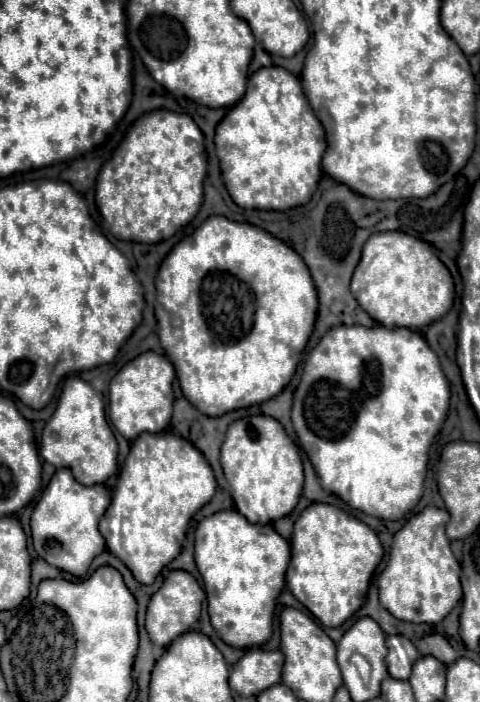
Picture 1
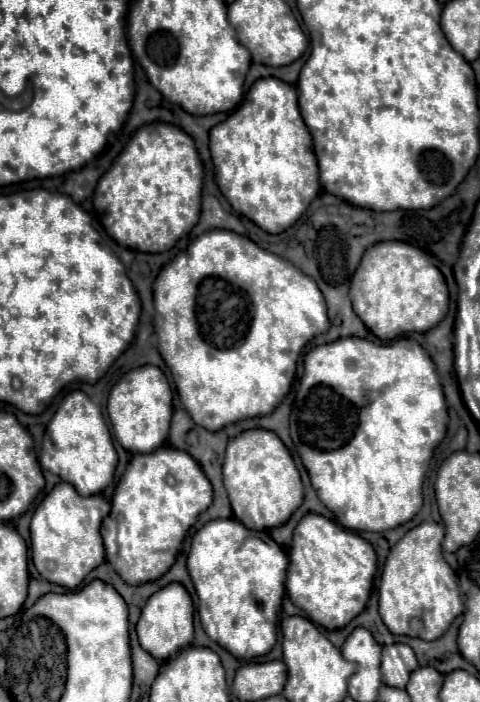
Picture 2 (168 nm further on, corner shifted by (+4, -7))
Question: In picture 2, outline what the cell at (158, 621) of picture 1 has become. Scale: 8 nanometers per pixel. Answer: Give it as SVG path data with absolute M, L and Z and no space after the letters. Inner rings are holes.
M170 582L168 586L152 594L142 608L136 632L140 638L140 646L160 662L168 660L170 656L174 656L174 652L190 644L194 636L194 604L186 588L180 582Z

